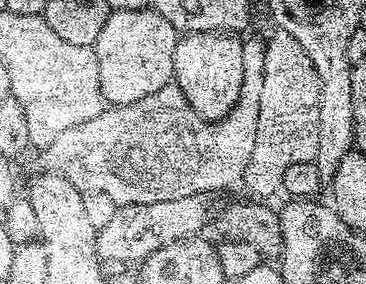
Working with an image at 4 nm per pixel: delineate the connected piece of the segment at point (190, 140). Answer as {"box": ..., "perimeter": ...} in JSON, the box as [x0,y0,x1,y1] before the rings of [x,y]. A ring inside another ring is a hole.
{"box":[43,40,265,208],"perimeter":[[[245,40],[242,61],[244,80],[238,105],[218,125],[208,124],[189,109],[182,91],[171,83],[130,106],[109,106],[94,117],[94,121],[86,121],[86,125],[62,133],[62,137],[43,152],[52,170],[49,172],[55,178],[70,181],[81,195],[114,201],[117,208],[178,201],[238,187],[254,153],[258,133],[265,42]]]}

